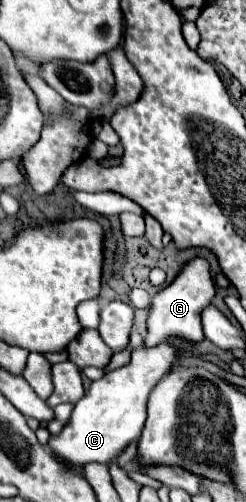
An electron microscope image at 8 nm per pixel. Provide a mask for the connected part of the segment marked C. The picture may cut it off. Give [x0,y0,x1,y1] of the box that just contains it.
[48,344,176,472]

